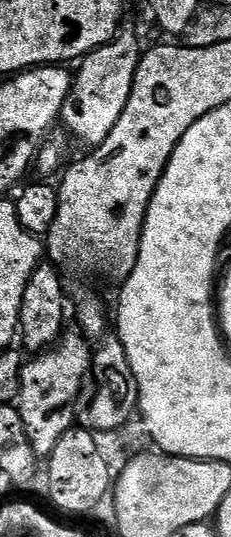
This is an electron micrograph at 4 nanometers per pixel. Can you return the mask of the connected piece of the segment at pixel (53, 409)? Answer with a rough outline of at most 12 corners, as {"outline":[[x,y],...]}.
{"outline":[[70,329],[22,369],[16,404],[49,457],[75,430],[90,343]]}

